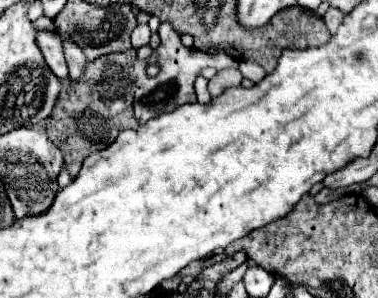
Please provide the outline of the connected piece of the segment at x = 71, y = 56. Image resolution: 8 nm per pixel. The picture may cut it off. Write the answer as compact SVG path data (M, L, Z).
M64 39L64 55L66 55L68 69L70 69L70 81L72 83L80 81L80 77L84 73L84 67L86 67L86 57L84 57L82 49L74 41Z

